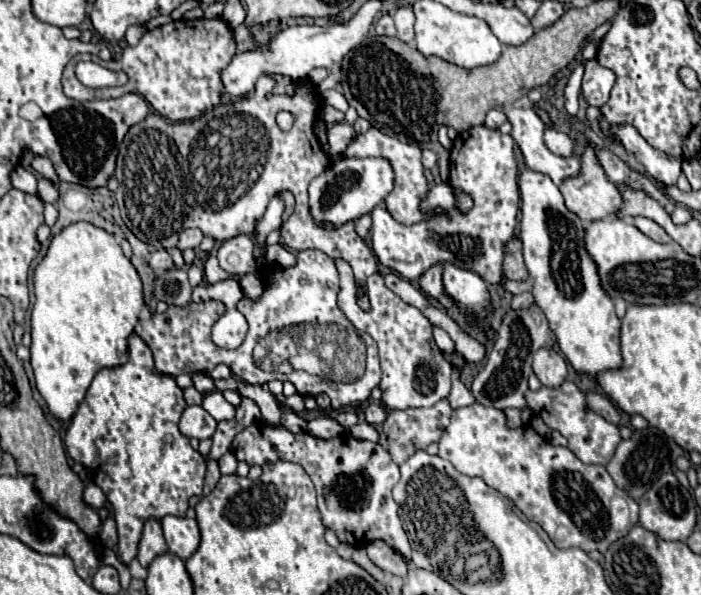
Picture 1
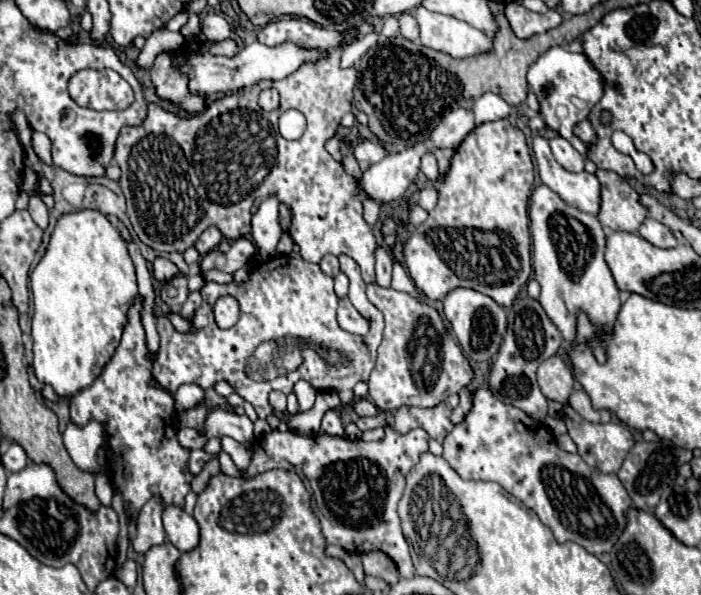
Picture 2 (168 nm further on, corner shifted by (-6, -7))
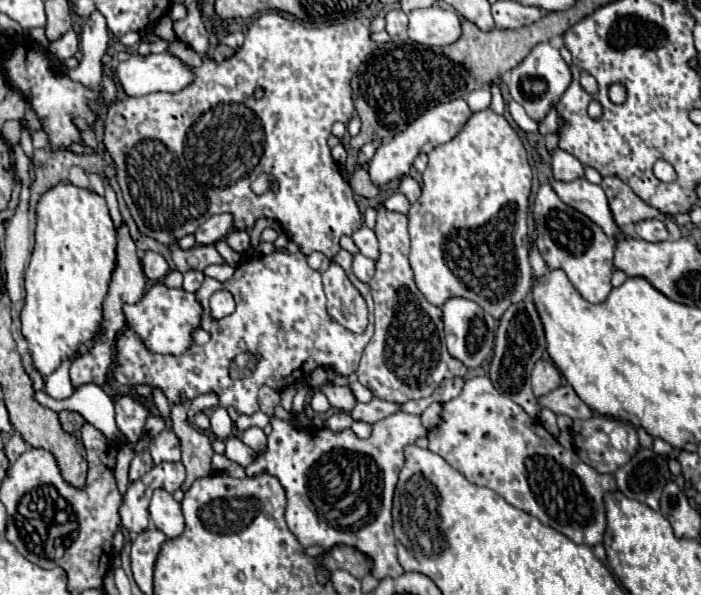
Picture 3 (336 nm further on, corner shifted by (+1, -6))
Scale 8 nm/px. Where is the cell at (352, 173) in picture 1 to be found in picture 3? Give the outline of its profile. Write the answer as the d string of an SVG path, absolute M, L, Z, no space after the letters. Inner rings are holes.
M457 98L453 102L435 106L433 110L427 110L421 118L417 118L417 122L409 124L407 130L403 130L391 142L381 144L377 148L377 152L369 160L369 168L367 168L369 174L371 174L371 182L375 186L385 186L393 180L399 180L399 178L407 176L411 166L413 166L413 160L419 152L431 152L437 144L445 144L451 138L455 138L461 132L461 128L465 126L465 122L469 120L469 116L471 116L471 110L469 110L469 106L463 98Z

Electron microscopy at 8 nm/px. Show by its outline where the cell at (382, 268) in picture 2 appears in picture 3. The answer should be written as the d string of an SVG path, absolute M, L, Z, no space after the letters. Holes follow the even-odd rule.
M359 228L355 234L353 234L353 242L357 244L357 248L359 248L359 252L363 254L363 256L367 256L367 258L371 258L373 262L377 262L377 258L379 258L379 244L377 244L377 236L375 236L375 232L373 230L369 230L369 228Z

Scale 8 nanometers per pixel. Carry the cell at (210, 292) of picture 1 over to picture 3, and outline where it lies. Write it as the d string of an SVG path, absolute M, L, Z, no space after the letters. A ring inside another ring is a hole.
M165 284L151 286L149 292L141 298L139 304L125 306L125 316L139 334L139 338L147 344L149 350L157 354L181 354L189 348L191 330L199 326L201 320L201 304L197 302L195 294L185 292L183 288L167 288Z

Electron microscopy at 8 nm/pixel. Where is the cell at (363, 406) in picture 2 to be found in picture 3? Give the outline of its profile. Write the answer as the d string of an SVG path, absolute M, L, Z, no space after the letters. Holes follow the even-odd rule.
M323 386L321 392L329 398L331 406L337 408L337 410L353 412L353 408L357 404L357 398L355 398L355 394L351 392L349 386Z

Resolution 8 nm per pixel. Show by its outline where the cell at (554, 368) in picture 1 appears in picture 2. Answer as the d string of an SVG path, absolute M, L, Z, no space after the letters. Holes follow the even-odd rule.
M554 355L538 367L538 383L546 399L552 399L564 405L572 393L574 377L572 377L572 371L566 367L566 363Z

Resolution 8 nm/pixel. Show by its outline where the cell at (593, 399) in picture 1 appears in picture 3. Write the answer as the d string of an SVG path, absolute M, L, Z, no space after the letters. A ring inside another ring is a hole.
M563 384L557 390L553 390L553 394L539 398L539 404L553 410L555 414L565 414L569 418L587 420L587 418L593 416L591 408L575 394L575 390L569 384Z

